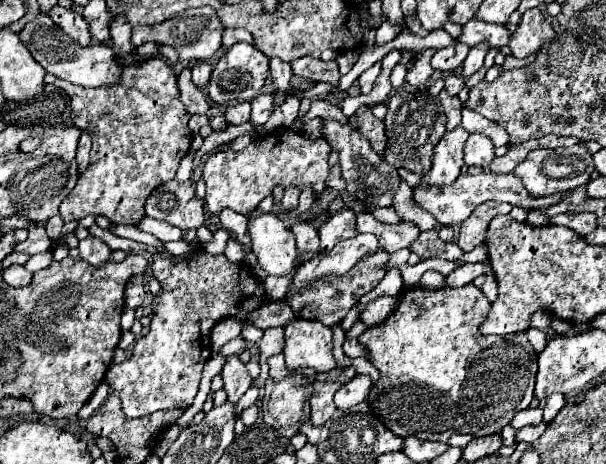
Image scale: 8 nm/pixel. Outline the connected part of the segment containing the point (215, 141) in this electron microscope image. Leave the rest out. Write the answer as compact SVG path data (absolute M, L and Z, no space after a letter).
M240 124L240 125L229 125L224 131L213 131L210 136L208 136L202 145L202 147L195 152L195 157L193 161L193 169L199 166L200 160L205 153L210 152L213 148L217 148L223 144L232 142L236 136L240 134L246 134L246 132L260 132L264 128L252 128L252 124Z

